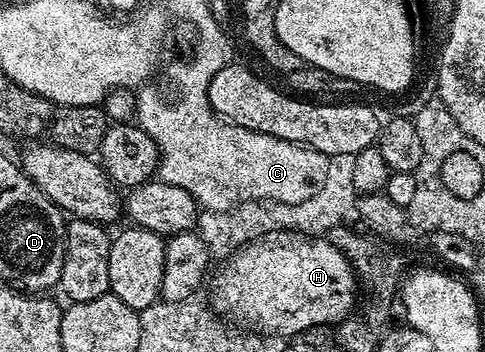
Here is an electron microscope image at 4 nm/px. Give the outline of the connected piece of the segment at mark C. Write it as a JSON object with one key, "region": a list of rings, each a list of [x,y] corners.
{"region":[[[192,69],[192,77],[184,81],[183,95],[177,96],[174,101],[148,88],[139,90],[141,93],[136,101],[134,121],[142,131],[146,131],[146,135],[150,135],[150,139],[154,139],[156,150],[160,152],[159,180],[174,187],[182,187],[182,191],[190,191],[201,210],[225,212],[243,201],[258,200],[297,205],[310,199],[310,195],[319,192],[322,183],[326,183],[329,157],[325,153],[314,151],[307,145],[296,145],[292,141],[278,139],[274,135],[250,131],[216,116],[208,102],[208,69]]]}

